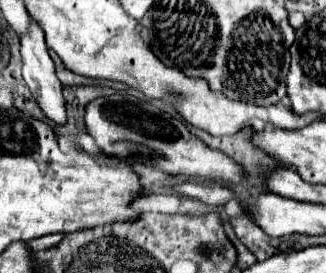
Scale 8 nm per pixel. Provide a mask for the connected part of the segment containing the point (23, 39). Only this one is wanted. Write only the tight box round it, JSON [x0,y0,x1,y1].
[20,20,66,122]

